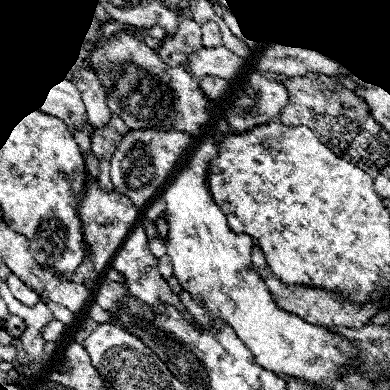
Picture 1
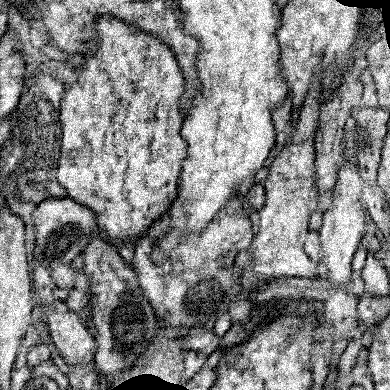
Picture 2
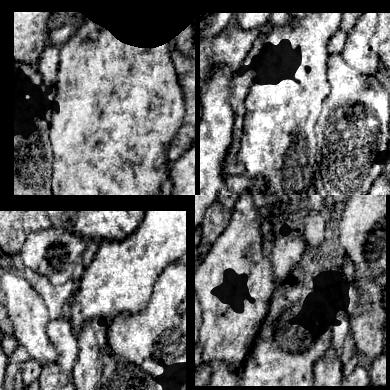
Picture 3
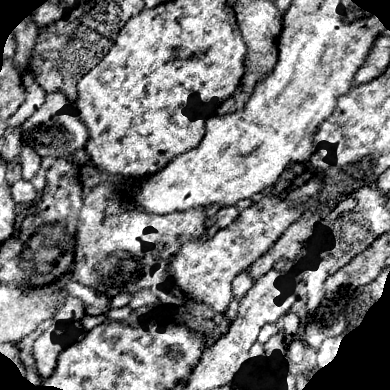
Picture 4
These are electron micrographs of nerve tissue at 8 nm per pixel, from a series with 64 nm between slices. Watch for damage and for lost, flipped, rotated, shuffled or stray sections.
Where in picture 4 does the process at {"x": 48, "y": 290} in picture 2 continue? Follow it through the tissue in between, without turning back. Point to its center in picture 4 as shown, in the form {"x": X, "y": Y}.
{"x": 9, "y": 149}

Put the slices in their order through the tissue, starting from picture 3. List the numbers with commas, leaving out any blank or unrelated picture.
3, 1, 4, 2

